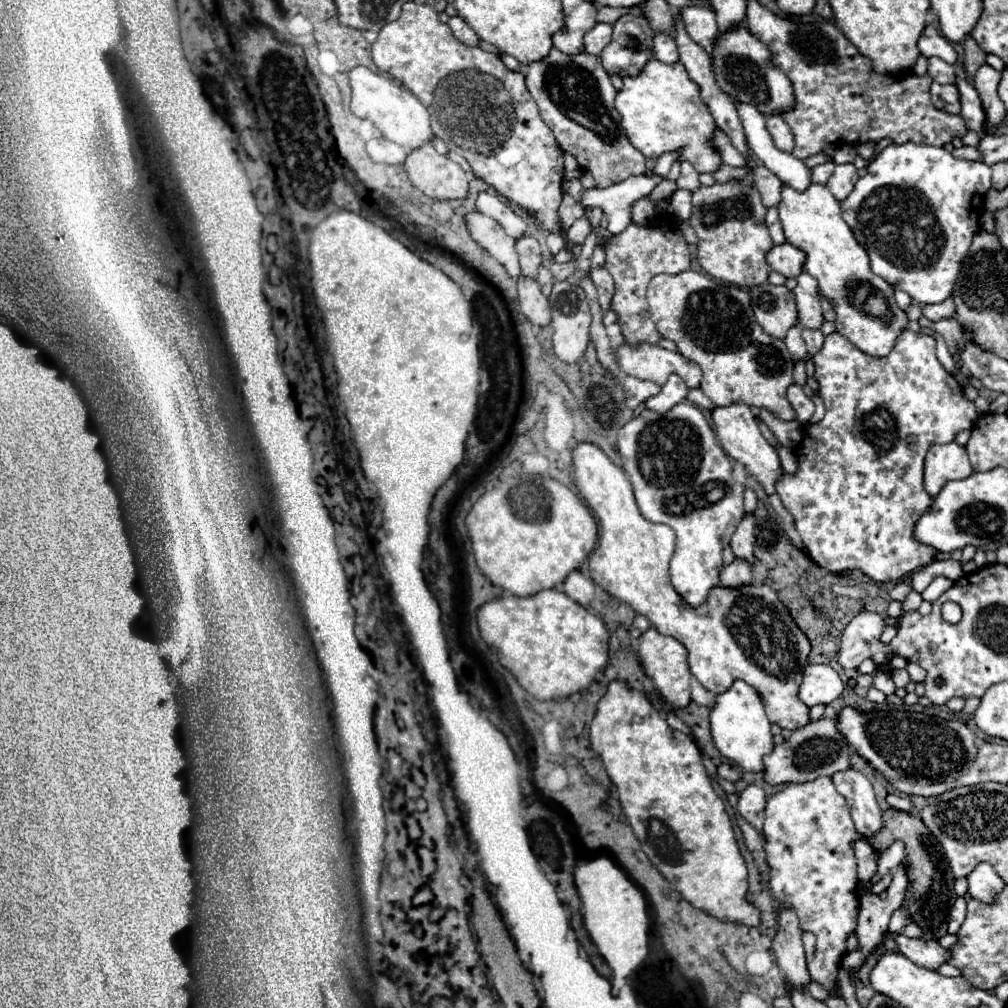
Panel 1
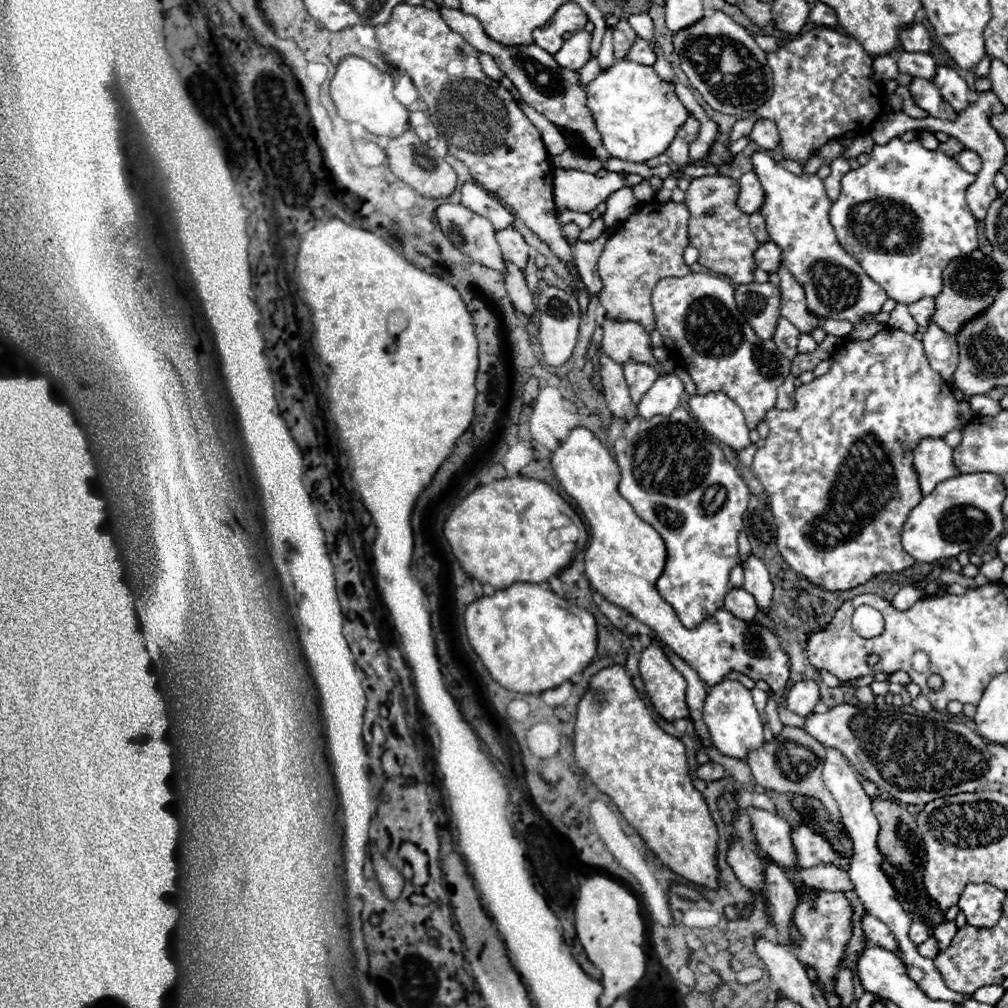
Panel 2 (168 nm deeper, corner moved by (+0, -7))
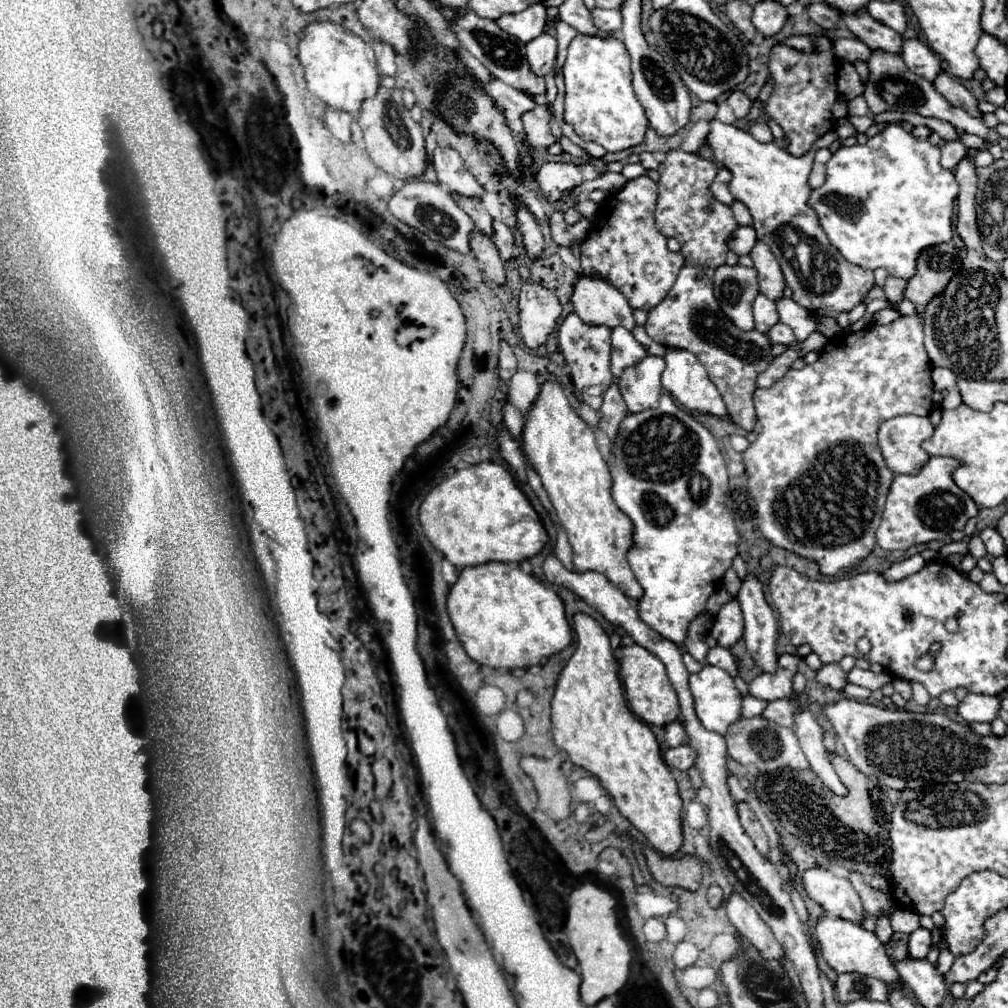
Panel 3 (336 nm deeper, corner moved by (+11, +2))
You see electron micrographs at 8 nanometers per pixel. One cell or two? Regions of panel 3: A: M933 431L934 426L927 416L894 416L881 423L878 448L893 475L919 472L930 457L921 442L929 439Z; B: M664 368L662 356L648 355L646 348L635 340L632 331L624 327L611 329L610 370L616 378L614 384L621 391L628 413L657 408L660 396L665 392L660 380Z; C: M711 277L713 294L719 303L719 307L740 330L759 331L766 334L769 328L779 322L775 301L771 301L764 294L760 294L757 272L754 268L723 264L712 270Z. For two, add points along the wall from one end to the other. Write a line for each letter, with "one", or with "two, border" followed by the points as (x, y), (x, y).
A: one
B: two, border (647, 355), (627, 367), (616, 379)
C: two, border (759, 294), (752, 301), (751, 310), (754, 330)

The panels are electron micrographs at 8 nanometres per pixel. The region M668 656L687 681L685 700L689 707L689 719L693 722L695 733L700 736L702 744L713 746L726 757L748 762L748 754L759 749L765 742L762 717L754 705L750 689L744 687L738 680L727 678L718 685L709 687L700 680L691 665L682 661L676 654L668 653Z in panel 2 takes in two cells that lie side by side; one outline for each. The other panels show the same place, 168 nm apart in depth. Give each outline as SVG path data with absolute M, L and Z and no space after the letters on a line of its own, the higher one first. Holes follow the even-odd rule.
M668 653L668 656L674 667L682 673L687 681L685 700L689 707L689 719L695 726L695 733L700 736L704 746L711 746L711 734L708 733L708 728L702 717L702 709L709 686L700 680L696 670L692 669L687 662L682 661L676 654Z
M724 679L718 685L708 688L702 709L702 717L711 734L711 746L721 755L748 762L748 754L764 745L764 725L762 717L750 689L738 680Z

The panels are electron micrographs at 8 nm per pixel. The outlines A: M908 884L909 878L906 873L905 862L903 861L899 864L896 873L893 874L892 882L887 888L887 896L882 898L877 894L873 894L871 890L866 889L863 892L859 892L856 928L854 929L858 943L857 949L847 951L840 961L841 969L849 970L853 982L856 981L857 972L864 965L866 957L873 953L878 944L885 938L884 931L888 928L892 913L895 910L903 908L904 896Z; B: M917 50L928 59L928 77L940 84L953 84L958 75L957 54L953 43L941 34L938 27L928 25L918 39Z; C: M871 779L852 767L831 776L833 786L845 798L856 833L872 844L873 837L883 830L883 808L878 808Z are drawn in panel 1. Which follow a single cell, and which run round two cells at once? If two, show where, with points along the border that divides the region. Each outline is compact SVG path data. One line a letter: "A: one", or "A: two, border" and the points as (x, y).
A: one
B: two, border (927, 58), (935, 55), (955, 66)
C: one

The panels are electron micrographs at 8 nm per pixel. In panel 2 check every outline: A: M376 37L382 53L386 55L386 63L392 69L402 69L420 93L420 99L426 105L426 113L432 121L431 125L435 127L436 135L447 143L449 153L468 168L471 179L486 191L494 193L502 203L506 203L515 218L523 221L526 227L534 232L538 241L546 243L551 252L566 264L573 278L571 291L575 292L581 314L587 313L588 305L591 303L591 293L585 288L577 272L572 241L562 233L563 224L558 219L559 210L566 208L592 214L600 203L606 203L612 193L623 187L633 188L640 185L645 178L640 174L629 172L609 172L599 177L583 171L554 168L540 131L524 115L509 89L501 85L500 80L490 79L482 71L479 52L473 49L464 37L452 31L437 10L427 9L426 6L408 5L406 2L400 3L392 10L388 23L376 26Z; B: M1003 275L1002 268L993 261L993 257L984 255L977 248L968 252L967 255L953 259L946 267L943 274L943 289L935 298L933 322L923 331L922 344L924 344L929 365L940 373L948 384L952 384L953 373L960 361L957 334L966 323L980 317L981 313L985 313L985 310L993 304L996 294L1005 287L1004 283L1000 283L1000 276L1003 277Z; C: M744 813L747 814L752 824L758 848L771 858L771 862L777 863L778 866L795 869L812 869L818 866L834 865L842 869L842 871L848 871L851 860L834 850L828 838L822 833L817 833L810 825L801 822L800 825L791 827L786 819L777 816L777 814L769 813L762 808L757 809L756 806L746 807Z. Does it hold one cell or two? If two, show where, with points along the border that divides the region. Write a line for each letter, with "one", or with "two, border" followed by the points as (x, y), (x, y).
A: two, border (555, 168), (552, 173), (553, 201), (558, 210)
B: two, border (933, 322), (944, 331), (955, 337)
C: two, border (791, 827), (790, 840), (797, 868)

